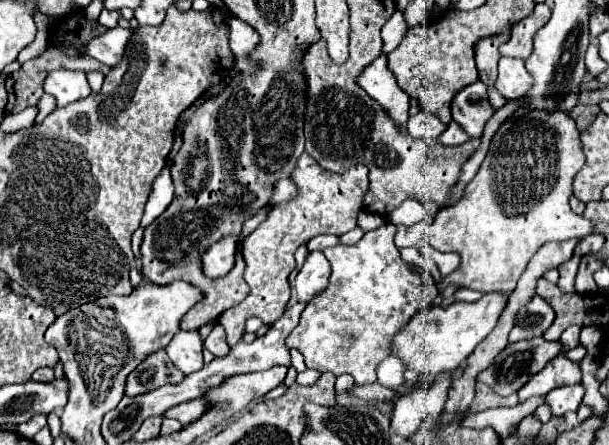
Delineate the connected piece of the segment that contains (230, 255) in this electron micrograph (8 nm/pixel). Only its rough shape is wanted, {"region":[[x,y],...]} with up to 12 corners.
{"region":[[231,233],[201,257],[212,279],[235,265],[238,236]]}

